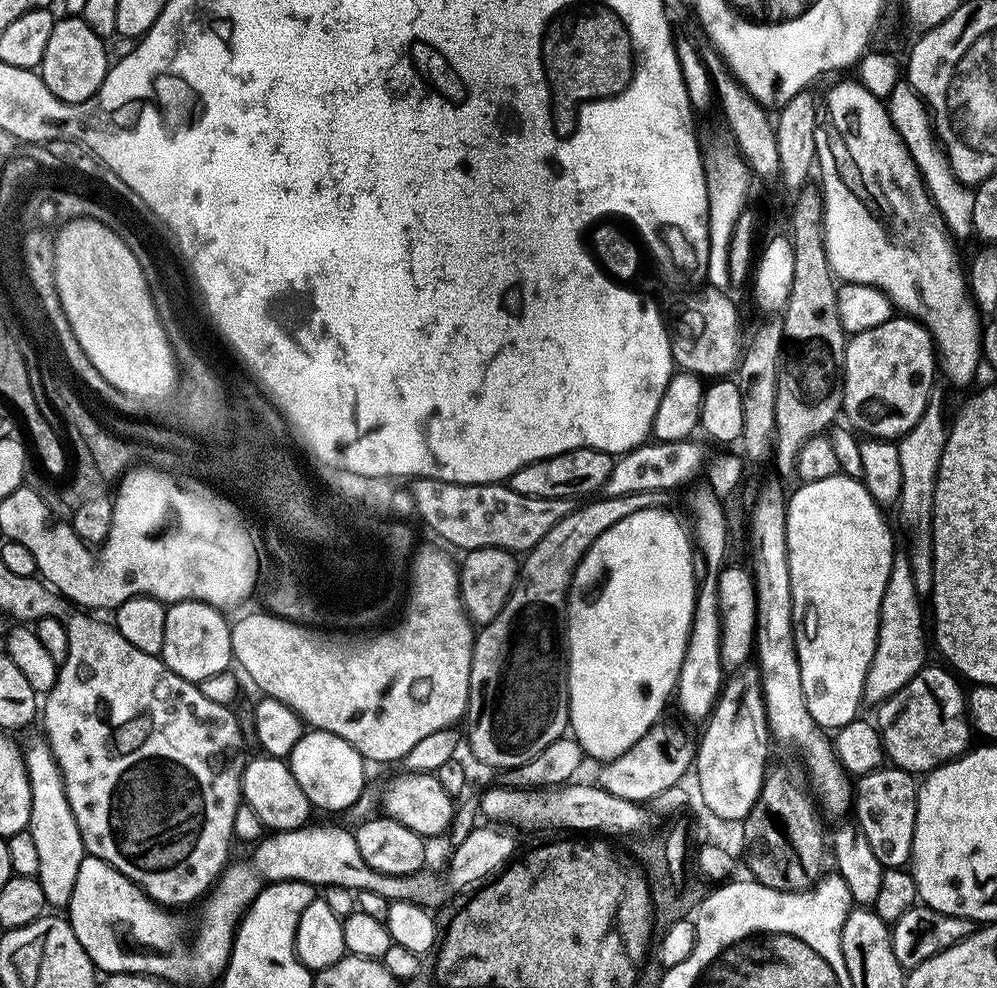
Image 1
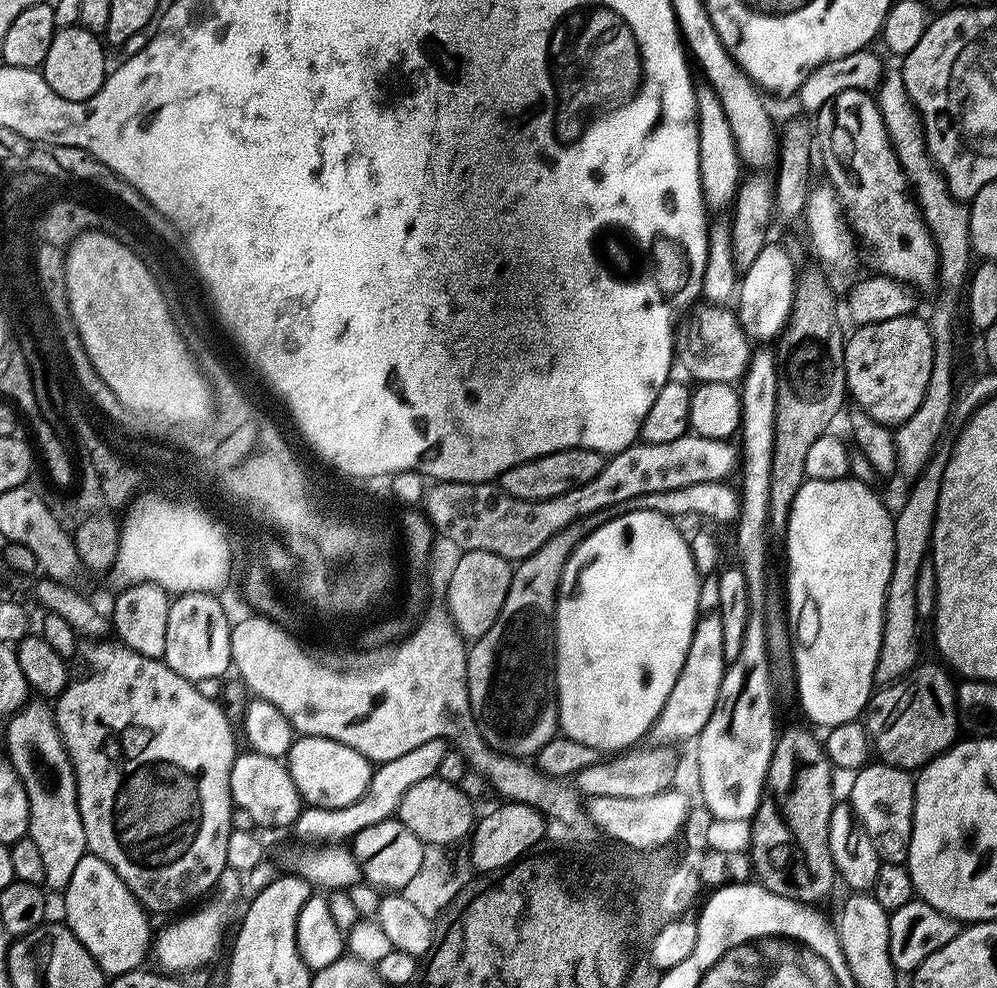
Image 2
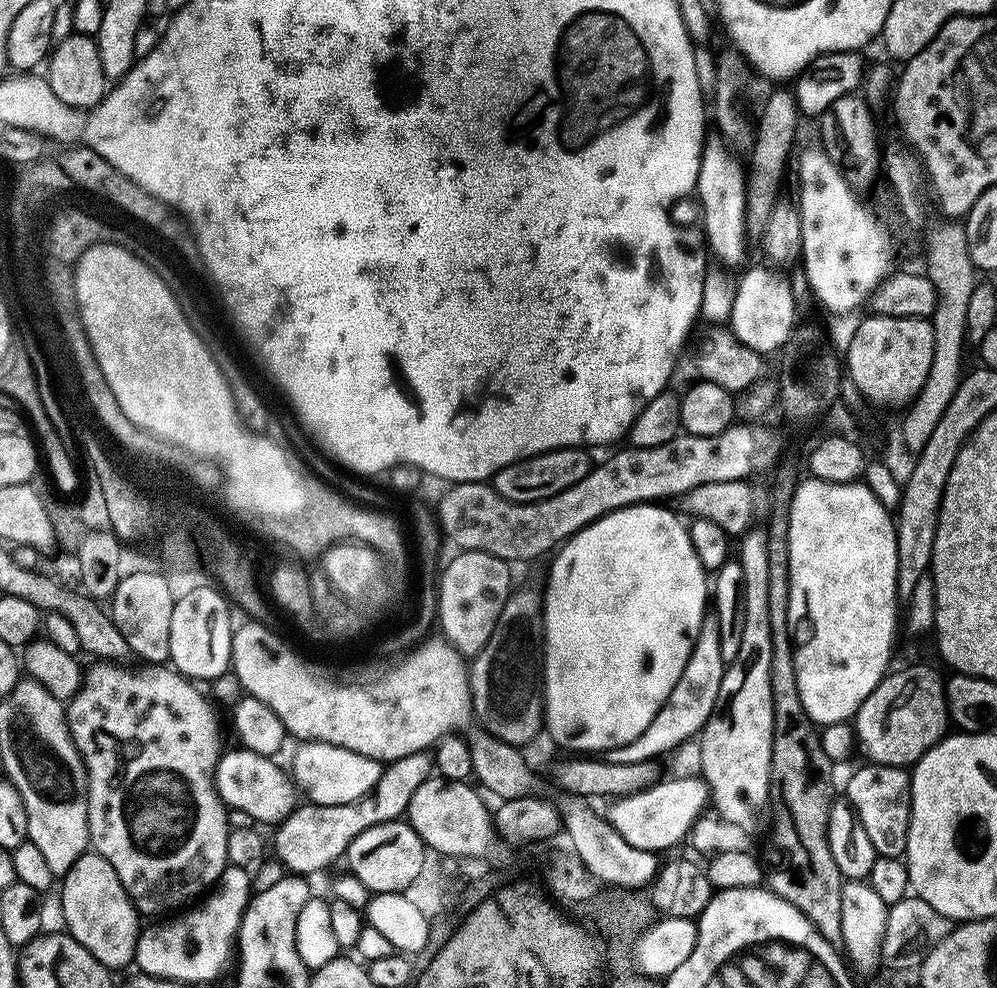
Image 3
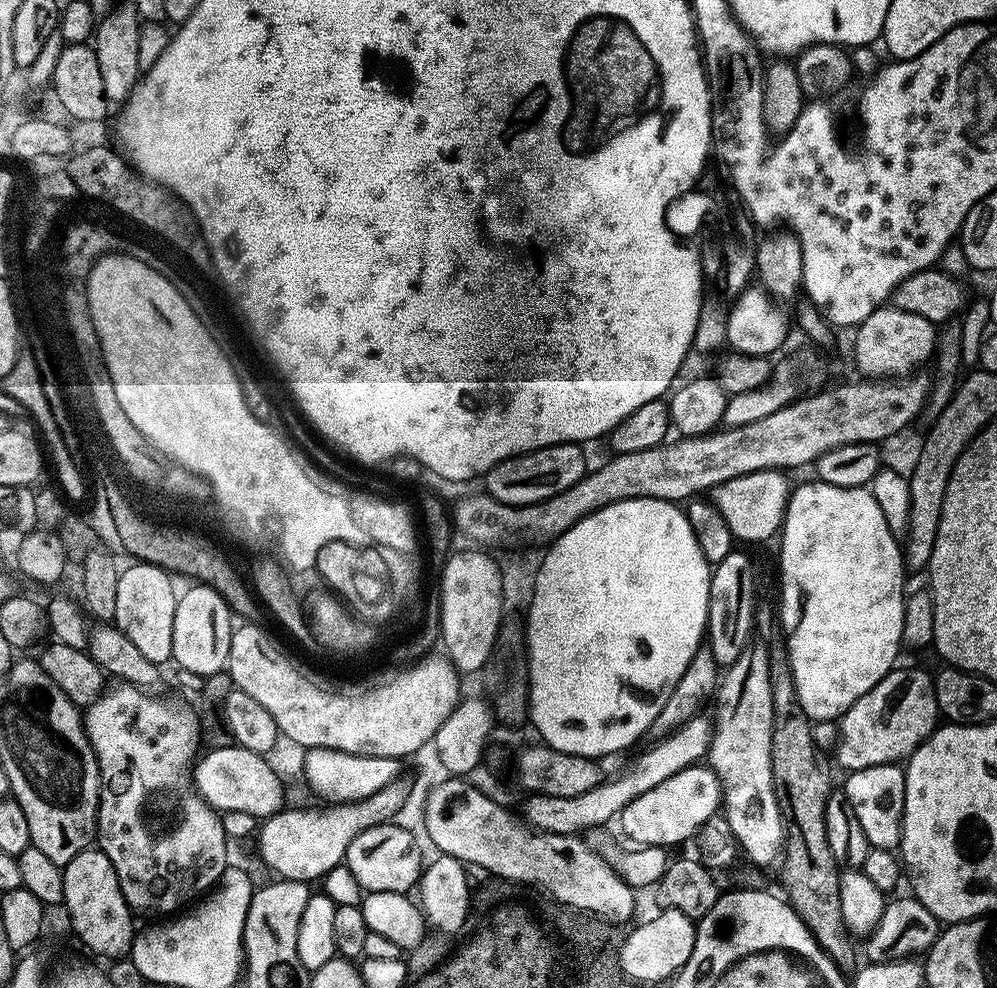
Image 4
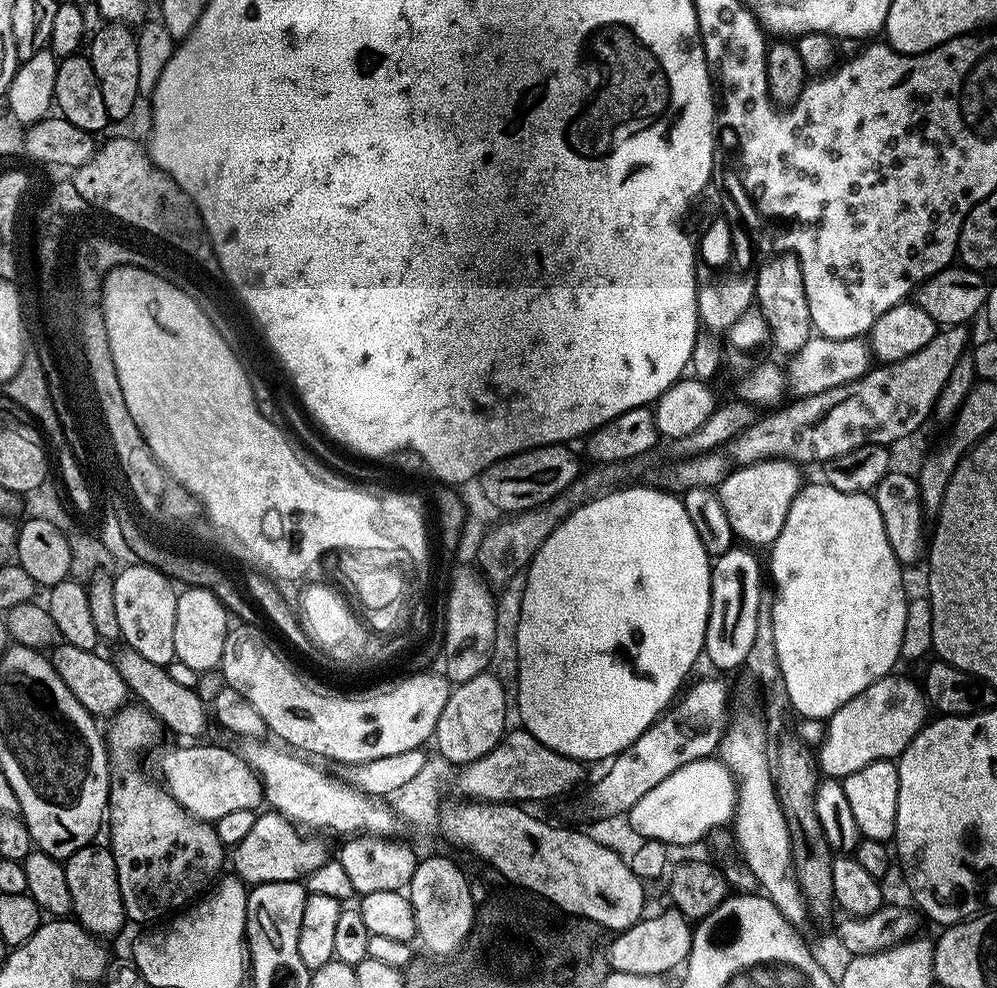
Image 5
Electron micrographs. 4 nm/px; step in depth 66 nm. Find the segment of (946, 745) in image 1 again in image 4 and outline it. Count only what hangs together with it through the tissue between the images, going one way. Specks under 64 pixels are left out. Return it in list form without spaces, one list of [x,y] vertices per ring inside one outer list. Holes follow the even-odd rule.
[[[899,668],[887,672],[839,717],[834,749],[836,760],[845,773],[903,761],[936,731],[941,714],[932,685],[933,677],[920,668]]]

